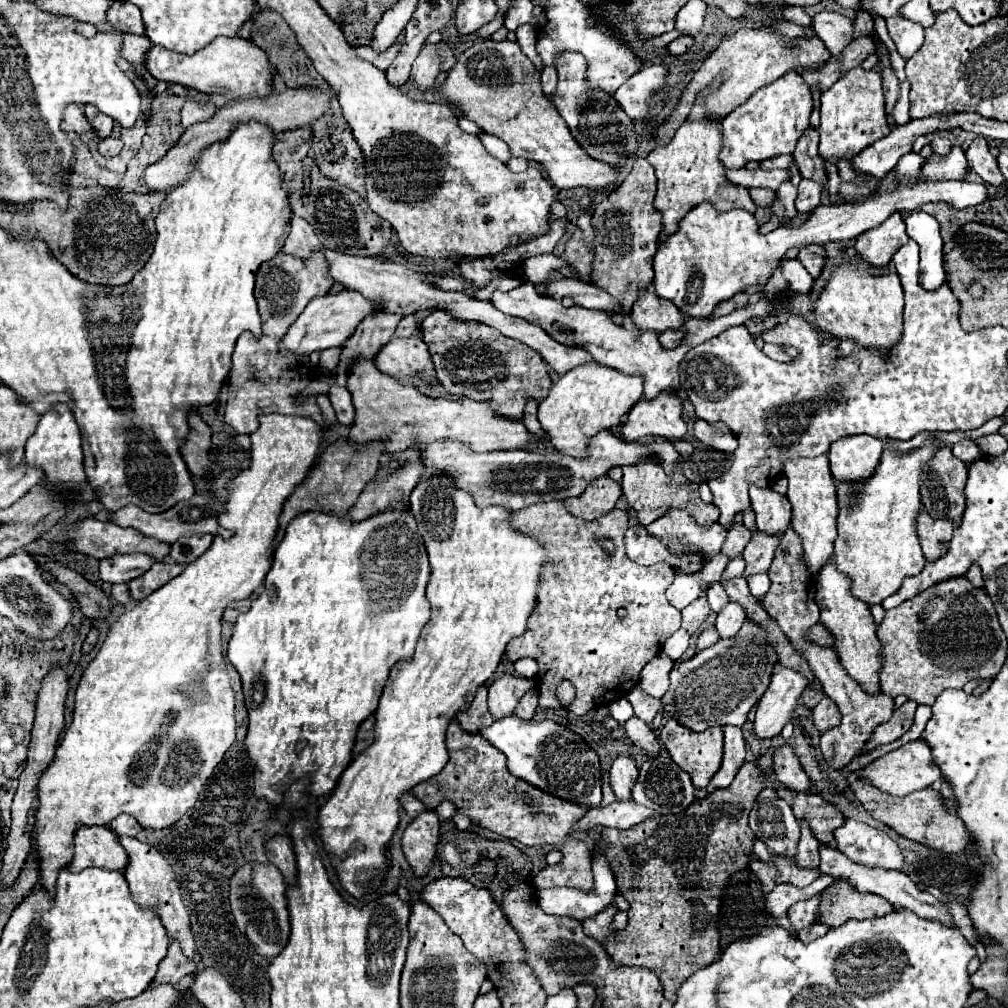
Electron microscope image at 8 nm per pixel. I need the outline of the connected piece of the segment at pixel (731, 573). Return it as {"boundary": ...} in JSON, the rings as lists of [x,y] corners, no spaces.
{"boundary":[[[734,558],[734,560],[730,560],[728,566],[726,566],[726,570],[724,570],[724,574],[722,574],[722,578],[720,578],[720,582],[732,580],[734,576],[742,576],[742,574],[744,574],[744,568],[746,568],[746,562],[744,562],[742,558]]]}

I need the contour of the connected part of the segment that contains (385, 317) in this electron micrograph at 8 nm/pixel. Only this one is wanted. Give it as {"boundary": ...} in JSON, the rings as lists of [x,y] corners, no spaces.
{"boundary":[[[378,312],[374,316],[368,316],[354,332],[352,338],[346,340],[342,346],[342,356],[340,364],[336,368],[336,380],[346,388],[346,364],[354,360],[354,356],[366,356],[366,360],[374,360],[378,356],[378,348],[386,344],[402,316],[398,314],[388,314],[388,312]]]}

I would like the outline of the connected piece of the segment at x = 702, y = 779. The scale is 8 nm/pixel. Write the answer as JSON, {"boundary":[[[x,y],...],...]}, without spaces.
{"boundary":[[[668,720],[660,732],[660,740],[666,746],[668,754],[672,756],[672,760],[678,766],[684,768],[684,772],[690,774],[692,784],[696,788],[704,788],[710,782],[710,778],[718,772],[718,768],[722,764],[722,738],[724,738],[724,734],[722,734],[720,726],[708,728],[706,732],[692,732],[688,728],[676,724],[676,720]]]}

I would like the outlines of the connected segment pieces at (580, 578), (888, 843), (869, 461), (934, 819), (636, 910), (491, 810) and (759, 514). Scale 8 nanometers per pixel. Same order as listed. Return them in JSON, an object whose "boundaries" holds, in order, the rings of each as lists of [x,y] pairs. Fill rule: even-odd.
{"boundaries":[[[[552,500],[552,502],[532,504],[532,506],[528,506],[528,508],[516,512],[516,514],[512,514],[510,526],[512,526],[514,530],[520,530],[520,532],[526,534],[526,536],[536,538],[542,546],[546,546],[548,558],[546,558],[546,564],[544,564],[544,570],[542,570],[542,580],[540,580],[540,588],[538,588],[538,600],[536,600],[534,612],[530,614],[530,622],[526,624],[526,632],[524,632],[522,636],[514,638],[514,640],[508,644],[508,648],[506,648],[506,658],[508,658],[508,662],[518,662],[520,658],[534,658],[534,660],[538,662],[538,668],[540,668],[540,670],[538,670],[538,674],[536,674],[536,680],[538,680],[540,684],[536,686],[536,690],[538,690],[538,698],[540,698],[540,704],[538,704],[538,706],[544,708],[544,710],[548,710],[548,708],[550,708],[550,710],[566,708],[566,710],[570,710],[570,712],[574,712],[574,714],[578,714],[578,716],[584,716],[584,714],[588,714],[588,712],[590,712],[592,708],[596,708],[596,706],[606,706],[606,704],[610,704],[610,702],[614,702],[614,700],[618,700],[618,698],[624,698],[624,696],[638,684],[642,668],[644,668],[654,656],[658,656],[658,654],[662,652],[664,642],[680,628],[680,612],[678,612],[678,610],[666,600],[666,596],[664,596],[666,588],[668,588],[668,586],[672,584],[672,580],[674,580],[674,570],[672,570],[670,566],[662,564],[662,562],[658,562],[658,564],[654,564],[654,566],[638,566],[638,564],[634,564],[634,562],[626,556],[626,552],[624,552],[624,534],[626,534],[626,528],[628,528],[628,514],[626,514],[624,510],[616,510],[616,508],[614,508],[614,510],[608,512],[606,516],[602,516],[602,518],[598,518],[598,520],[594,520],[594,522],[586,522],[586,520],[580,520],[580,518],[572,516],[572,514],[568,512],[568,508],[564,506],[562,500]],[[602,536],[610,536],[610,538],[616,542],[616,552],[614,552],[612,556],[608,556],[608,554],[604,552],[604,548],[600,546]],[[618,608],[626,608],[626,610],[628,610],[628,616],[626,616],[626,618],[618,618],[618,614],[616,614]],[[562,680],[570,680],[570,682],[574,684],[574,688],[576,688],[576,696],[574,696],[574,700],[572,700],[570,704],[556,702],[556,692],[554,692],[554,690],[556,690],[556,684],[562,682]]],[[[846,820],[834,830],[834,842],[840,852],[850,860],[864,866],[882,866],[890,870],[902,870],[904,856],[898,844],[882,830],[870,828],[856,820]]],[[[848,436],[830,446],[830,470],[838,482],[862,482],[874,474],[882,456],[882,440],[872,436]]],[[[850,778],[850,786],[852,786],[856,798],[860,800],[860,804],[866,808],[866,812],[872,818],[890,826],[892,830],[896,830],[904,838],[910,838],[914,842],[926,844],[926,846],[942,850],[942,852],[962,852],[968,844],[972,844],[970,832],[966,832],[964,822],[956,814],[956,808],[954,808],[956,804],[952,802],[950,804],[952,808],[948,808],[944,804],[944,800],[940,798],[940,794],[932,788],[924,788],[920,792],[908,794],[908,796],[902,796],[896,800],[894,796],[884,794],[878,788],[874,788],[862,780],[856,780],[856,778]]],[[[746,762],[728,788],[720,788],[708,798],[694,802],[682,814],[652,816],[650,820],[644,820],[642,824],[636,824],[630,830],[602,828],[600,832],[600,838],[606,842],[606,846],[602,848],[596,844],[594,854],[606,856],[606,862],[614,872],[620,894],[626,896],[626,900],[630,902],[628,926],[616,932],[614,936],[608,936],[604,948],[610,958],[618,964],[642,966],[656,972],[664,986],[664,997],[670,1002],[678,998],[676,990],[682,986],[682,982],[686,982],[698,968],[706,968],[714,960],[718,960],[718,912],[721,907],[721,892],[728,884],[730,876],[748,868],[750,858],[754,856],[754,832],[748,826],[748,814],[756,796],[766,786],[782,788],[782,784],[776,782],[774,770],[762,770],[756,762]]],[[[456,720],[448,726],[446,746],[448,746],[450,760],[444,766],[444,770],[438,776],[418,784],[412,790],[412,794],[428,810],[436,810],[440,802],[450,800],[456,806],[458,814],[468,816],[472,824],[480,828],[486,828],[510,840],[518,840],[524,846],[550,844],[558,848],[564,854],[564,860],[558,866],[546,866],[534,878],[536,888],[570,886],[570,888],[578,888],[584,892],[590,892],[590,888],[594,888],[594,880],[590,872],[592,854],[586,842],[574,838],[570,832],[572,826],[586,814],[586,808],[560,800],[556,796],[550,796],[548,792],[540,788],[532,788],[524,780],[514,778],[506,768],[506,760],[502,752],[498,752],[498,748],[494,748],[480,734],[472,736],[460,730]]],[[[750,486],[750,500],[752,500],[752,510],[756,514],[756,524],[758,530],[766,534],[784,534],[790,526],[790,516],[792,508],[786,496],[776,494],[772,488],[760,490],[758,486]]]]}

